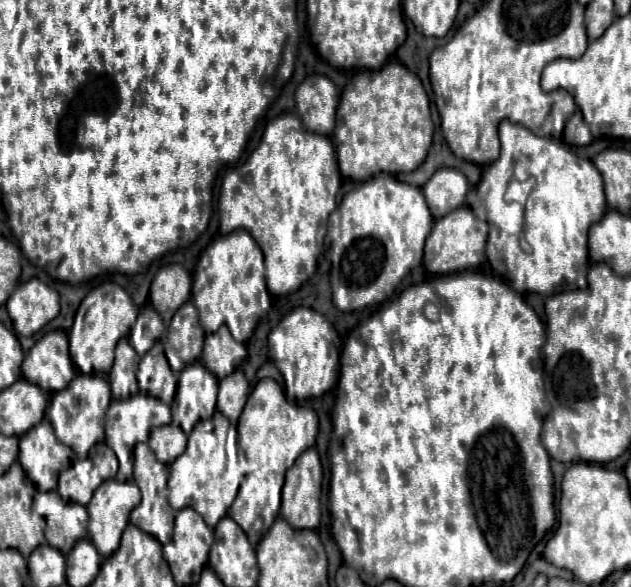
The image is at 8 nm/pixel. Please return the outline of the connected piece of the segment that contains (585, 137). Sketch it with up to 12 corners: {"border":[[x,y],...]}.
{"border":[[577,110],[565,124],[565,144],[586,146],[593,140]]}

